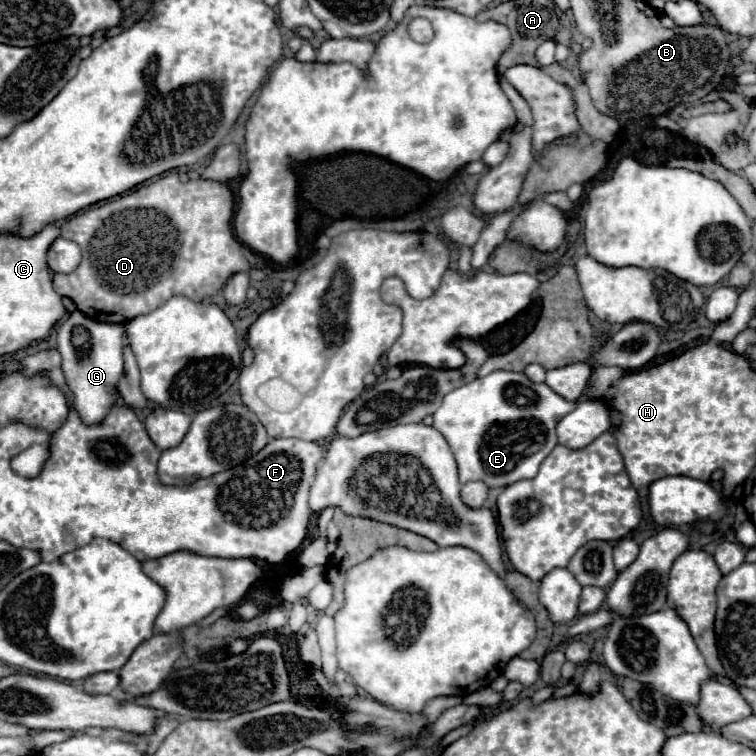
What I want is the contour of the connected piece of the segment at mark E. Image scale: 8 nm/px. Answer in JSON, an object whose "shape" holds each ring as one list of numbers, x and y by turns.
{"shape":[[493,371,487,377,473,379,471,383,457,387,449,395,445,395,441,407,433,413,433,427,445,437,455,455,461,485,469,481,483,481,489,489,499,489,513,485,521,479,533,479,539,473,543,459,557,445,557,421,563,419,569,411,573,411,575,405,577,403,561,399,545,383,529,381,525,373]]}

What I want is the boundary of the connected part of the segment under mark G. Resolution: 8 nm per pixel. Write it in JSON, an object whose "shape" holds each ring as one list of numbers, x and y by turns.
{"shape":[[73,311,57,333,57,349,63,357,61,369,73,393,75,411,85,425,99,425,113,405,117,405,119,397,119,379,123,377,123,325,97,323,81,315,81,311]]}

